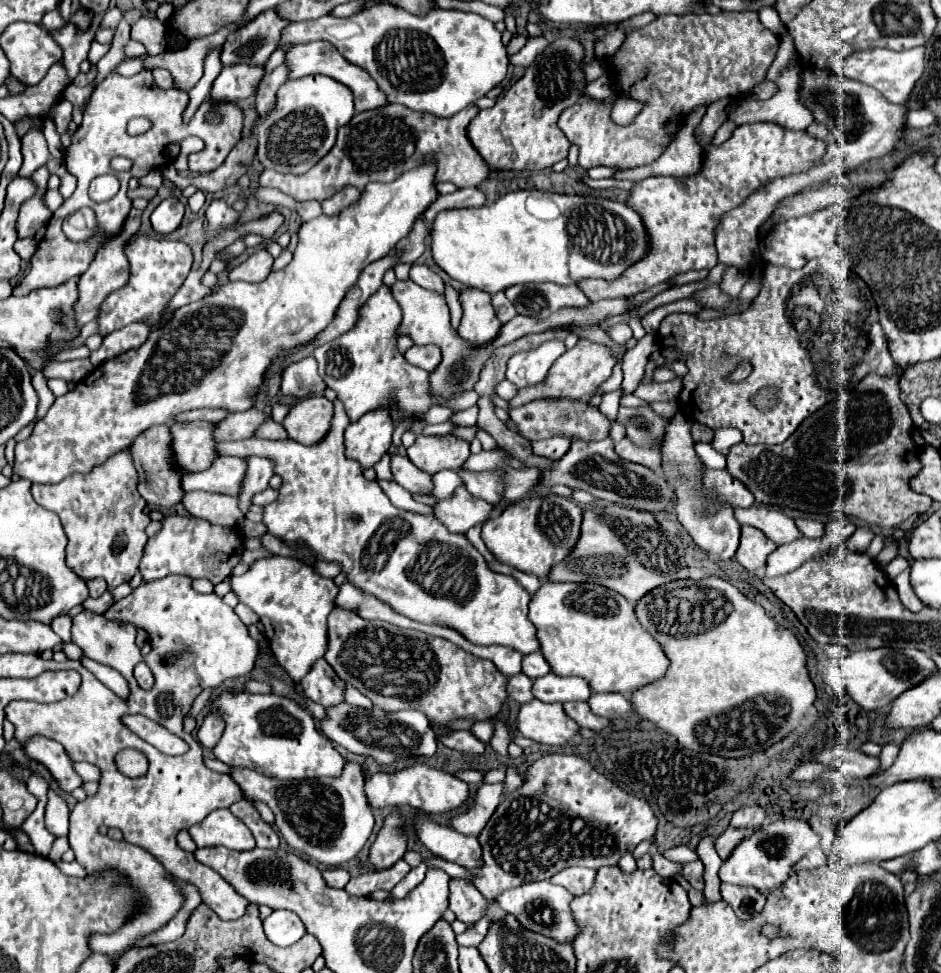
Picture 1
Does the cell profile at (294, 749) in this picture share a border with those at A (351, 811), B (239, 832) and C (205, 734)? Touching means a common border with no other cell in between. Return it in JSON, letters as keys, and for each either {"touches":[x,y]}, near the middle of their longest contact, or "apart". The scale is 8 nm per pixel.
{"A":{"touches":[290,779]},"B":"apart","C":{"touches":[222,729]}}

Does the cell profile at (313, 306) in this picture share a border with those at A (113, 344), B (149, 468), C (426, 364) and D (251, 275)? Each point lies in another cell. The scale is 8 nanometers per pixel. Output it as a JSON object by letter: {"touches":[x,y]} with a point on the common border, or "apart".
{"A":{"touches":[127,350]},"B":{"touches":[144,431]},"C":"apart","D":{"touches":[251,282]}}

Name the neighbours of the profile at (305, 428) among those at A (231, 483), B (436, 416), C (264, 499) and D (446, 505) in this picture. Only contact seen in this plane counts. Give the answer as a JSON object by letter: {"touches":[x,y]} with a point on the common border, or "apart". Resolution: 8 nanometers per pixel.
{"A":"apart","B":"apart","C":"apart","D":"apart"}

